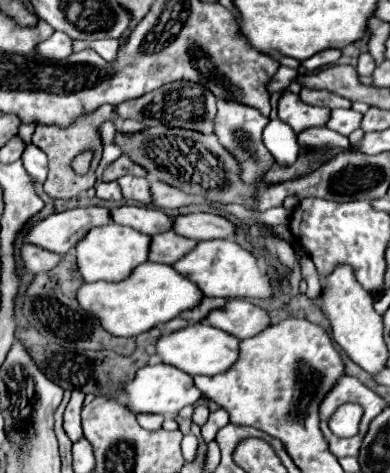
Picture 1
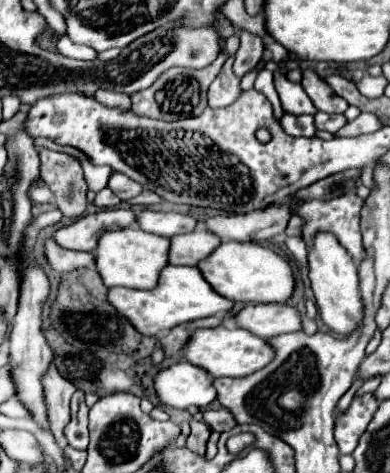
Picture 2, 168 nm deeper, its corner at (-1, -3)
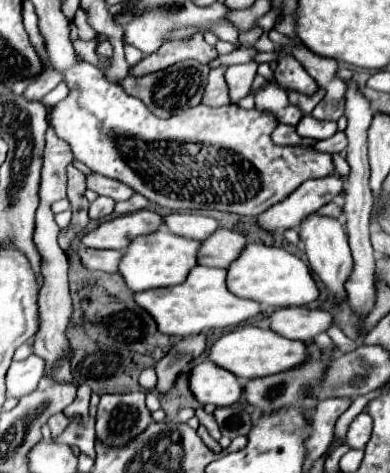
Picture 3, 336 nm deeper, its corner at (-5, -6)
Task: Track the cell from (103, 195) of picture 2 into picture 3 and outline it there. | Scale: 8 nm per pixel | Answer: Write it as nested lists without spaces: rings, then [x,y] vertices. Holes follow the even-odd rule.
[[[97,196],[95,202],[91,202],[89,206],[89,218],[91,220],[101,220],[101,218],[107,218],[113,214],[113,206],[115,202],[107,196]]]

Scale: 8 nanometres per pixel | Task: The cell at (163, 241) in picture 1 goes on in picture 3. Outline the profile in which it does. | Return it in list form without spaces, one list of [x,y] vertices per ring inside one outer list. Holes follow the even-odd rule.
[[[221,228],[217,230],[217,234],[211,234],[203,242],[197,254],[197,260],[199,264],[205,264],[205,266],[227,268],[235,258],[239,258],[245,244],[247,244],[247,238],[241,232]]]

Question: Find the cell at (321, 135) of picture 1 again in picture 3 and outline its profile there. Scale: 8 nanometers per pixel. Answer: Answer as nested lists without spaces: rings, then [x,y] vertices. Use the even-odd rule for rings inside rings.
[[[283,88],[285,92],[287,92],[287,96],[289,96],[289,100],[293,102],[293,104],[297,104],[300,110],[305,114],[311,114],[313,108],[321,102],[321,98],[323,98],[323,94],[325,94],[325,90],[317,90],[317,92],[313,92],[313,94],[301,94],[301,92],[295,92],[295,90],[287,90],[287,88]]]

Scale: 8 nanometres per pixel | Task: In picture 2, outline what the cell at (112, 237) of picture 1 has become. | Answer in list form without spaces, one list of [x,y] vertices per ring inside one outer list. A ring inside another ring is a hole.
[[[139,227],[105,231],[105,235],[101,235],[93,251],[95,269],[101,275],[105,287],[121,285],[121,287],[135,287],[135,289],[151,289],[157,285],[159,271],[167,265],[167,251],[169,251],[167,237],[145,233]]]

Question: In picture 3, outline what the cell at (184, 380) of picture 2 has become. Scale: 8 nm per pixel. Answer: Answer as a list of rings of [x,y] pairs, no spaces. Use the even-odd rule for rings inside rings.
[[[199,362],[189,378],[191,392],[201,404],[231,406],[243,396],[243,382],[215,362]]]

